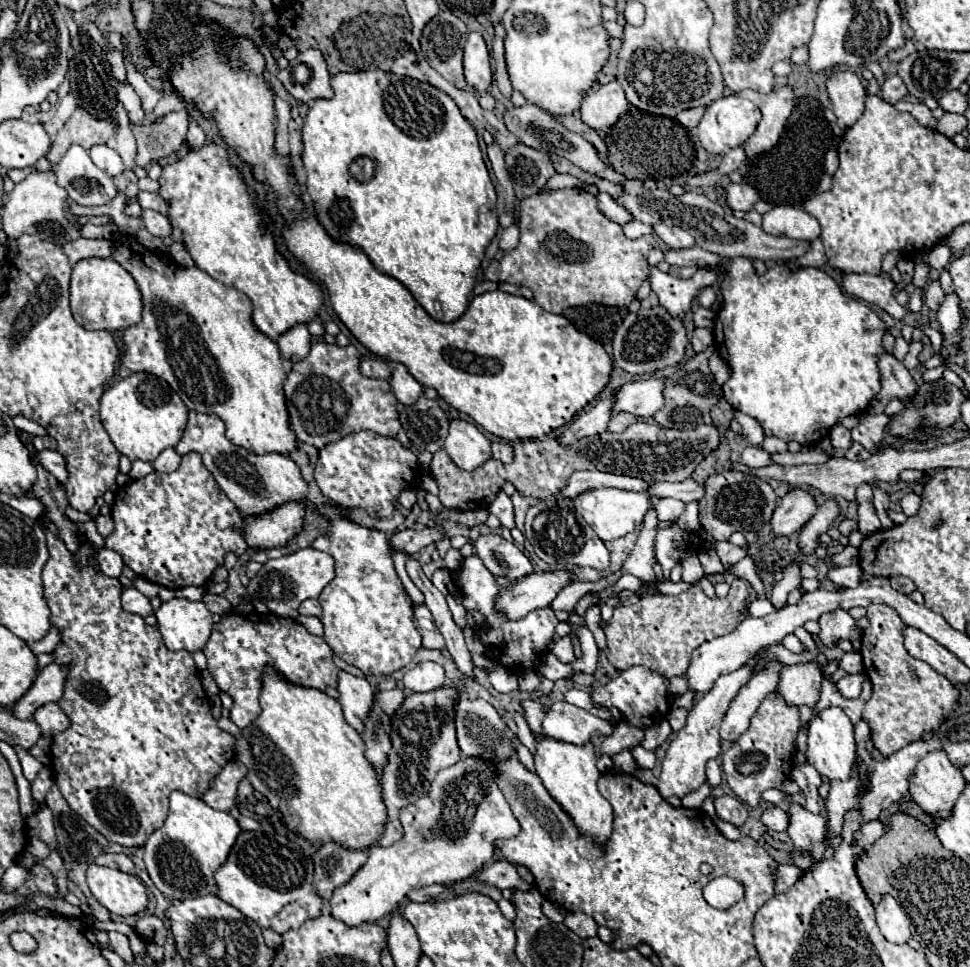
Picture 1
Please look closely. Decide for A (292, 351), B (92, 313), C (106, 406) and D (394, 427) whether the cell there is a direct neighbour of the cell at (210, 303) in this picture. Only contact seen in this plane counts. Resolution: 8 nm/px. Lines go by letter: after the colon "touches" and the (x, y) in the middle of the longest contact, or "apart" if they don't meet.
A: touches (279, 349)
B: touches (137, 287)
C: touches (167, 383)
D: touches (288, 413)

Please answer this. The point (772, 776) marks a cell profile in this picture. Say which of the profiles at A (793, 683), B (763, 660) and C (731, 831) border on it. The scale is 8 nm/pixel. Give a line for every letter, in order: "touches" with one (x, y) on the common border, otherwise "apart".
A: touches (786, 701)
B: touches (753, 715)
C: apart

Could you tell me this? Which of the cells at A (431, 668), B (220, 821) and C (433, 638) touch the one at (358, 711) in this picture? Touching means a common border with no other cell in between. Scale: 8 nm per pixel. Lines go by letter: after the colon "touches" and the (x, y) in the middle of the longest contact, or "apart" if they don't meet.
A: apart
B: apart
C: apart

